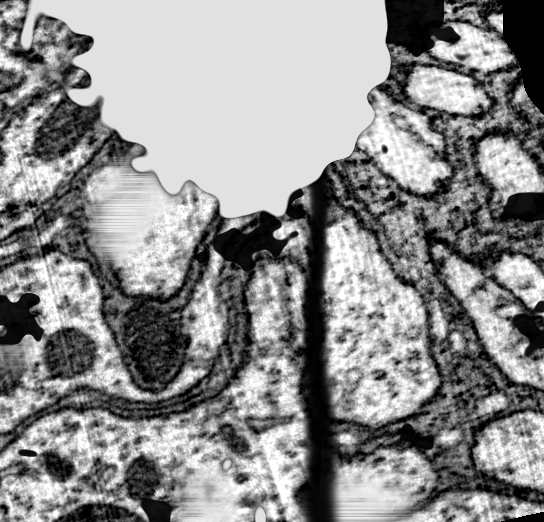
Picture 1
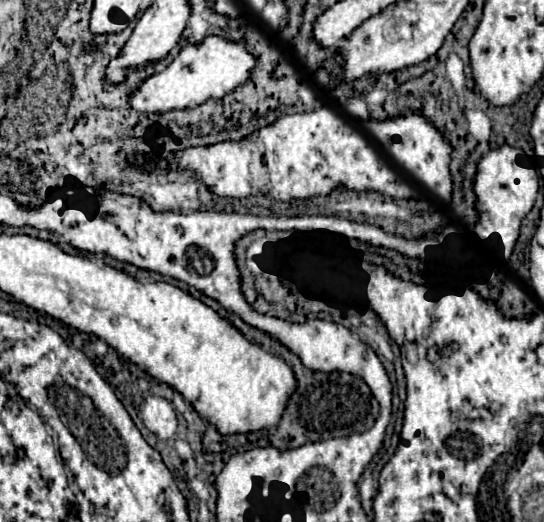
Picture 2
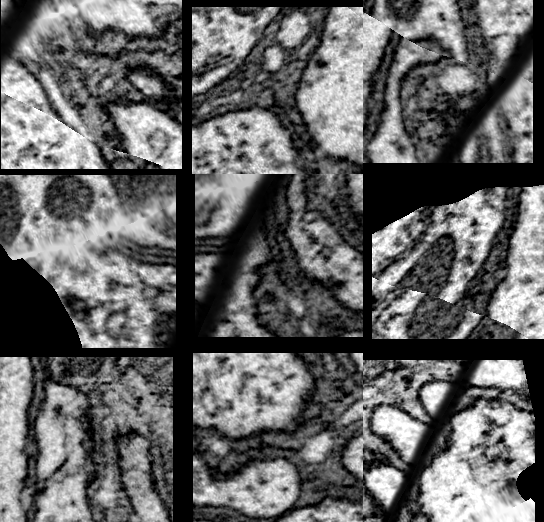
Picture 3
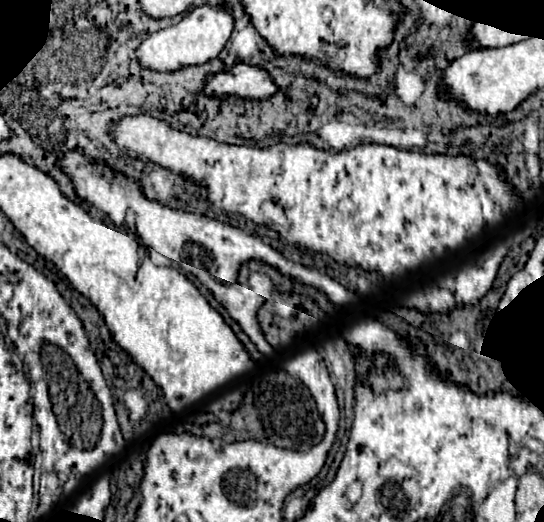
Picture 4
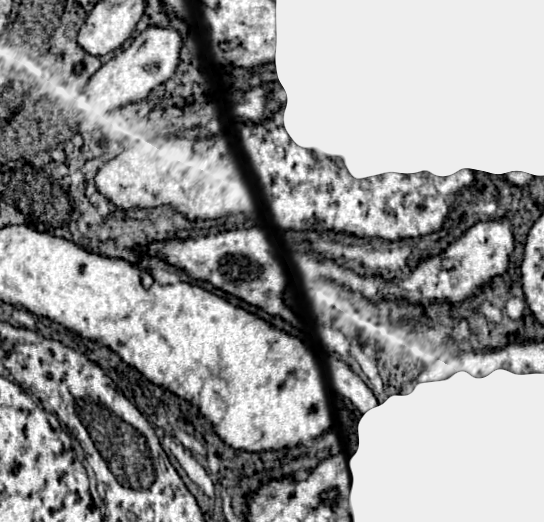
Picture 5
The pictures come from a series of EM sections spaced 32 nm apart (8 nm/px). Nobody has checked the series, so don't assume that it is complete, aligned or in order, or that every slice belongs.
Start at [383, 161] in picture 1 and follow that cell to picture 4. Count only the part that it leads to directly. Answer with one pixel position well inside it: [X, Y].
[243, 80]

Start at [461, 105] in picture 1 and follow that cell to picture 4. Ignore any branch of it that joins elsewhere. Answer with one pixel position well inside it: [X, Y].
[198, 40]

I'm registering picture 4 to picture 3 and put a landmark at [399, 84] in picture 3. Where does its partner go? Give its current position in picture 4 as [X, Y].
[260, 340]

